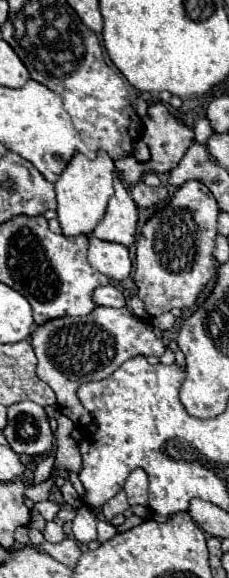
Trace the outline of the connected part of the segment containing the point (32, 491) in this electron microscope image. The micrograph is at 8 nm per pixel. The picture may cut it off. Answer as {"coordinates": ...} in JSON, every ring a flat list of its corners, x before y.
{"coordinates":[[49,477,47,481,35,485,35,487,27,487,25,489,25,495,33,501,33,503,39,503,39,501,45,501,49,497,49,489,53,485,53,477]]}

